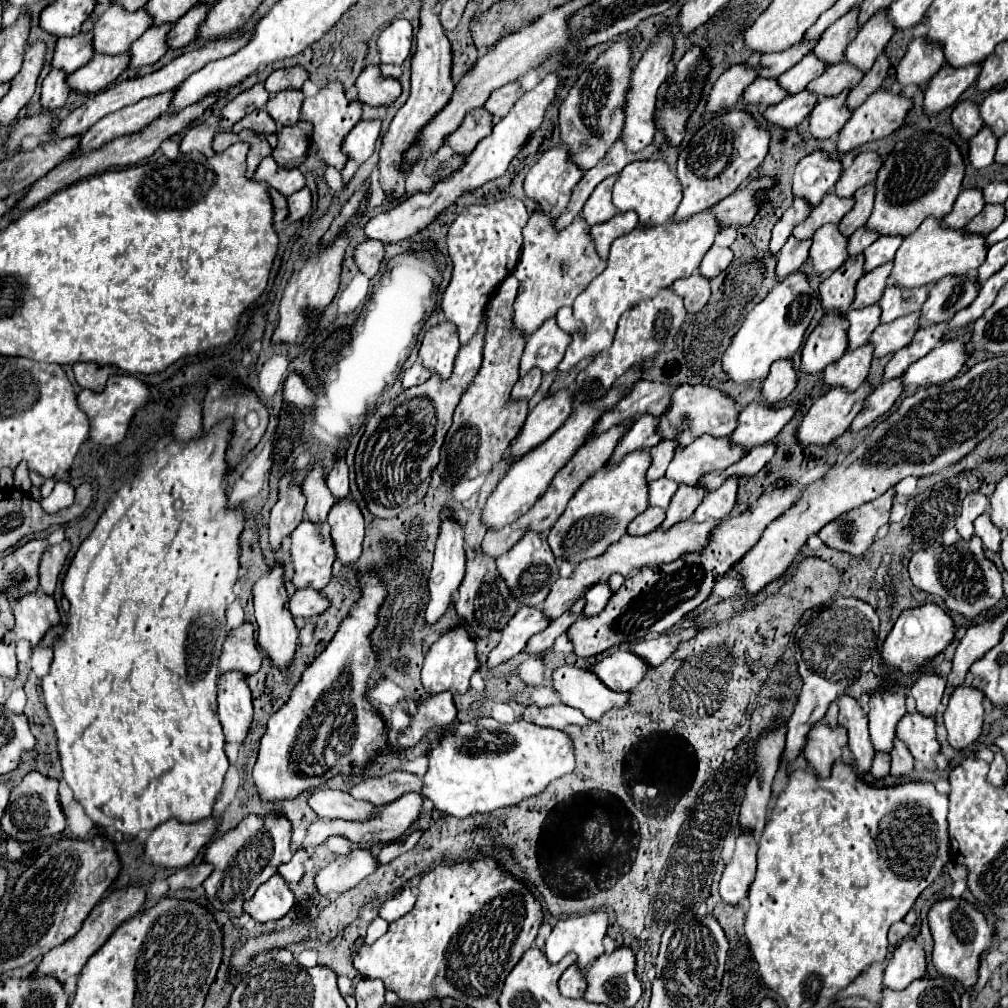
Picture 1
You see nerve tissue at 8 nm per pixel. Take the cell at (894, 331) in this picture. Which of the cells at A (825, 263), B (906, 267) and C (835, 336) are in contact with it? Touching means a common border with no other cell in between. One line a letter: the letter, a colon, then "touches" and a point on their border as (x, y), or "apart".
A: apart
B: apart
C: apart

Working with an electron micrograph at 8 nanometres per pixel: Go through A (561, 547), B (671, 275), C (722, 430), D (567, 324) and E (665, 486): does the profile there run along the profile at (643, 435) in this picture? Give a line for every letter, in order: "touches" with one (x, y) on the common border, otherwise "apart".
A: touches (626, 454)
B: apart
C: touches (656, 429)
D: apart
E: apart

